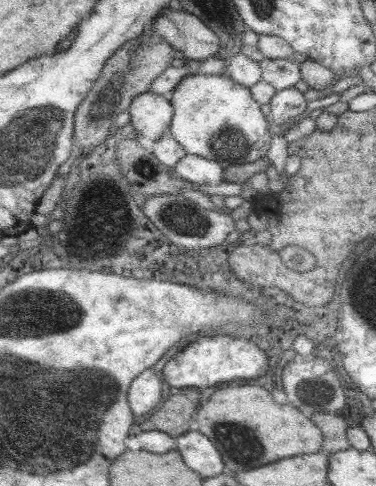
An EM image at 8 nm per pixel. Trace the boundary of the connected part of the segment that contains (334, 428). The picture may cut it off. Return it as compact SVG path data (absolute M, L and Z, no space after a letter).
M320 412L310 418L320 427L325 436L323 451L331 453L352 448L348 437L348 421L339 413Z

